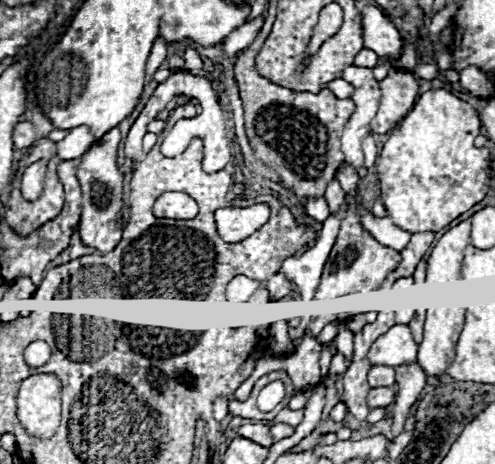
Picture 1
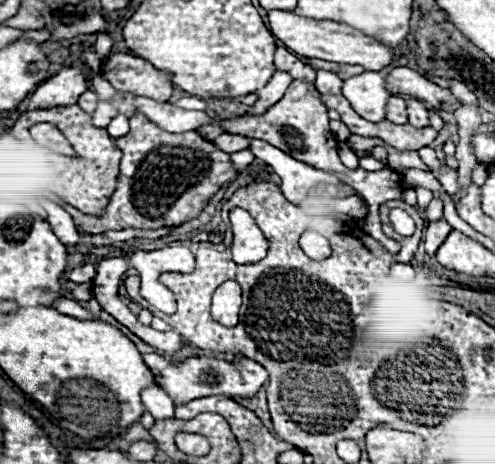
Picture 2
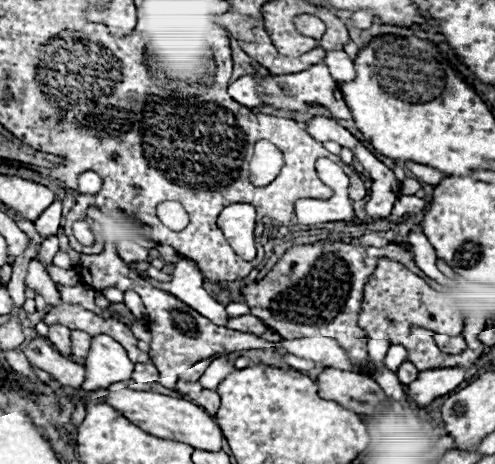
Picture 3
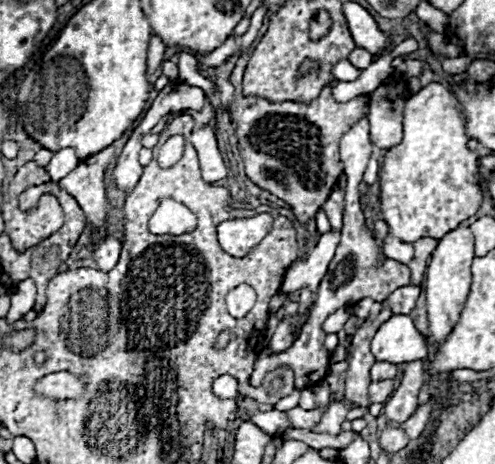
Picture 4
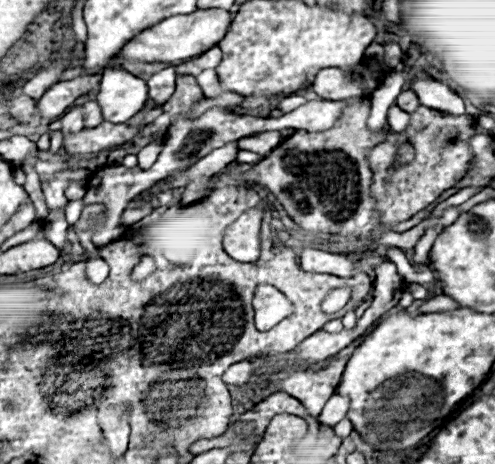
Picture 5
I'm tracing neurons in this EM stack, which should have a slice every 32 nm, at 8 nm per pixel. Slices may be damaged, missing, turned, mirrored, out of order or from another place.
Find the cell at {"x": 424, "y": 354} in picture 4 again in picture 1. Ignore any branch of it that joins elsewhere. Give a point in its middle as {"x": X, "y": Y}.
{"x": 394, "y": 348}

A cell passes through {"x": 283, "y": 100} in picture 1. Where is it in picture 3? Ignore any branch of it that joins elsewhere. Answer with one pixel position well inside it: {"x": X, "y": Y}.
{"x": 314, "y": 291}

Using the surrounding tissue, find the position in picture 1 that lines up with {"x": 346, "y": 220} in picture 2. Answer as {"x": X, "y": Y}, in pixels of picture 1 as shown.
{"x": 267, "y": 339}

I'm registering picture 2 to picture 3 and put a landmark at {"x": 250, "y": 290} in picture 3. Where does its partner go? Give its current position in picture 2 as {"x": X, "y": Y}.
{"x": 232, "y": 177}

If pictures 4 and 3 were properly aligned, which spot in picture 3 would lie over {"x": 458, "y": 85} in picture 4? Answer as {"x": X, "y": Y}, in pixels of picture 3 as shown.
{"x": 363, "y": 463}

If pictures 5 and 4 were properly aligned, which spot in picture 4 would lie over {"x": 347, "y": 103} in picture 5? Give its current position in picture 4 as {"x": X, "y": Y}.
{"x": 365, "y": 118}

